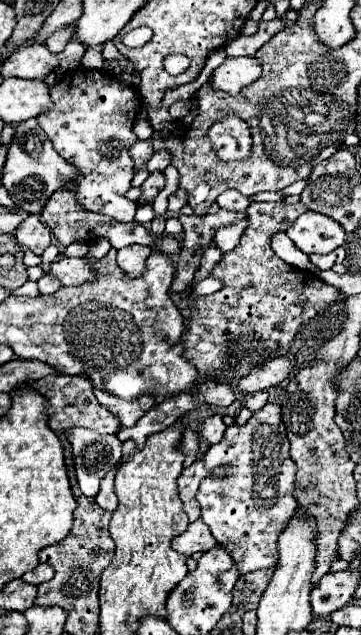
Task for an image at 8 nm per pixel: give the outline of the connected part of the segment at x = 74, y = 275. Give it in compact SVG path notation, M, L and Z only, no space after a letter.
M60 258L52 264L52 276L56 276L64 286L84 284L88 280L96 280L96 272L86 258Z

